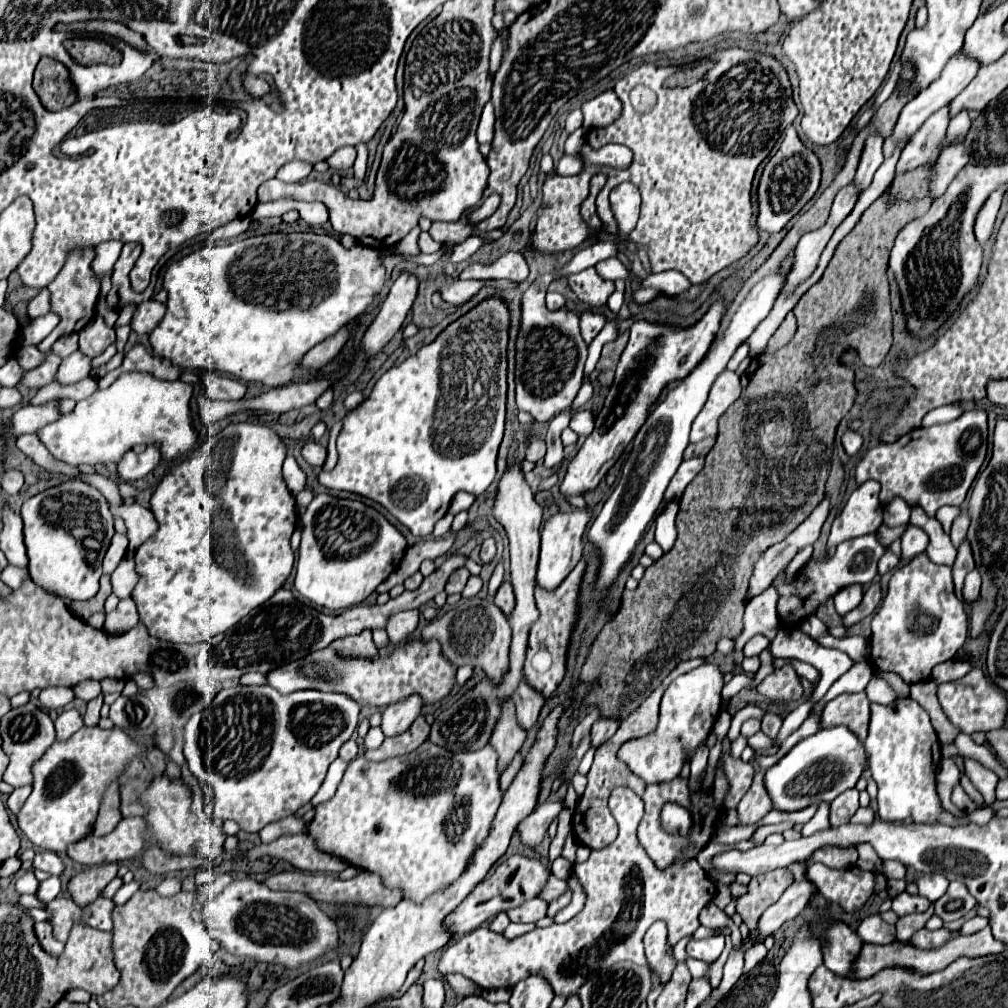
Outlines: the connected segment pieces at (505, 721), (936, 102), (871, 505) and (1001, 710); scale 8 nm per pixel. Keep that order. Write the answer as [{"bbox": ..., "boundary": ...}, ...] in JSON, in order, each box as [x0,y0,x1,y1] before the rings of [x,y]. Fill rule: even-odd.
[{"bbox":[491,702,527,774],"boundary":[[[505,702],[503,706],[503,714],[493,730],[493,736],[491,736],[491,746],[493,750],[497,752],[497,770],[499,774],[507,770],[507,766],[511,764],[511,760],[515,758],[515,754],[521,750],[523,742],[527,738],[527,732],[517,724],[515,720],[515,708],[513,708],[513,702]]]},{"bbox":[883,54,979,158],"boundary":[[[955,54],[955,56],[947,62],[947,66],[945,66],[945,70],[941,72],[941,76],[939,76],[929,88],[925,88],[923,92],[919,92],[913,100],[909,100],[909,102],[903,106],[903,110],[901,110],[901,114],[899,114],[899,120],[897,120],[897,124],[895,124],[895,128],[893,128],[893,132],[891,132],[891,136],[887,136],[885,142],[883,142],[883,156],[889,158],[889,156],[895,152],[895,146],[899,146],[899,142],[909,142],[909,140],[913,138],[915,130],[919,130],[919,126],[923,126],[923,122],[925,122],[931,114],[935,114],[935,110],[947,106],[947,104],[975,78],[977,70],[979,70],[979,64],[977,64],[975,60],[969,60],[969,58],[963,58],[963,56]]]},{"bbox":[827,480,883,547],"boundary":[[[869,480],[857,486],[841,514],[833,520],[827,547],[837,546],[847,538],[855,538],[873,532],[883,522],[883,510],[879,502],[879,482]]]},{"bbox":[937,668,1007,734],"boundary":[[[973,668],[971,672],[967,672],[963,678],[953,680],[953,682],[945,682],[939,684],[937,690],[937,698],[947,714],[947,718],[961,728],[965,734],[973,734],[977,730],[989,732],[995,728],[1001,728],[1005,722],[1005,714],[1007,714],[1007,698],[1005,694],[983,674],[981,668]]]}]

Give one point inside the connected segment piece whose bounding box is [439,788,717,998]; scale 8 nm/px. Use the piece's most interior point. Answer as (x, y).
(626, 892)

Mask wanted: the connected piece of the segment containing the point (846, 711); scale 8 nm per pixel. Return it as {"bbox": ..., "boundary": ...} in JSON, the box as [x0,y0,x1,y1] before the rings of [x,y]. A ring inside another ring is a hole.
{"bbox":[821,692,869,742],"boundary":[[[865,692],[859,694],[841,694],[835,700],[829,700],[821,714],[821,726],[847,726],[861,742],[867,736],[869,724],[869,700]]]}

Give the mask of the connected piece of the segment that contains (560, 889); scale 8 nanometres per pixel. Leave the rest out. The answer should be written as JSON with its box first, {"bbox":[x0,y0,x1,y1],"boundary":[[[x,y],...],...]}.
{"bbox":[539,878,567,902],"boundary":[[[549,878],[549,884],[545,886],[545,890],[539,894],[539,898],[551,902],[551,900],[557,900],[563,892],[567,890],[567,880],[559,880],[559,878]]]}

